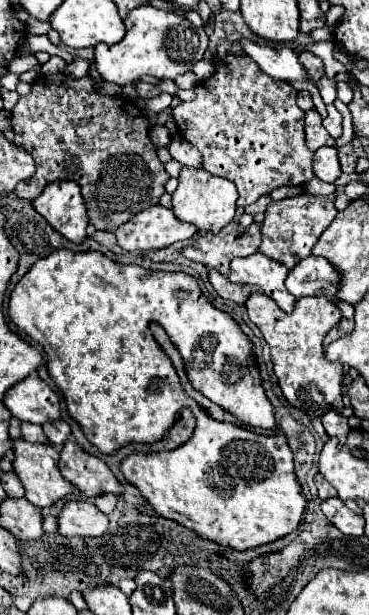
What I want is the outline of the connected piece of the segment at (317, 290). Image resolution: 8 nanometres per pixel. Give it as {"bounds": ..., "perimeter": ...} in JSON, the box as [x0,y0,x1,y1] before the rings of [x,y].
{"bounds":[285,256,339,302],"perimeter":[[[307,256],[289,272],[285,286],[295,298],[323,296],[333,302],[339,292],[339,272],[331,262],[319,256]]]}

